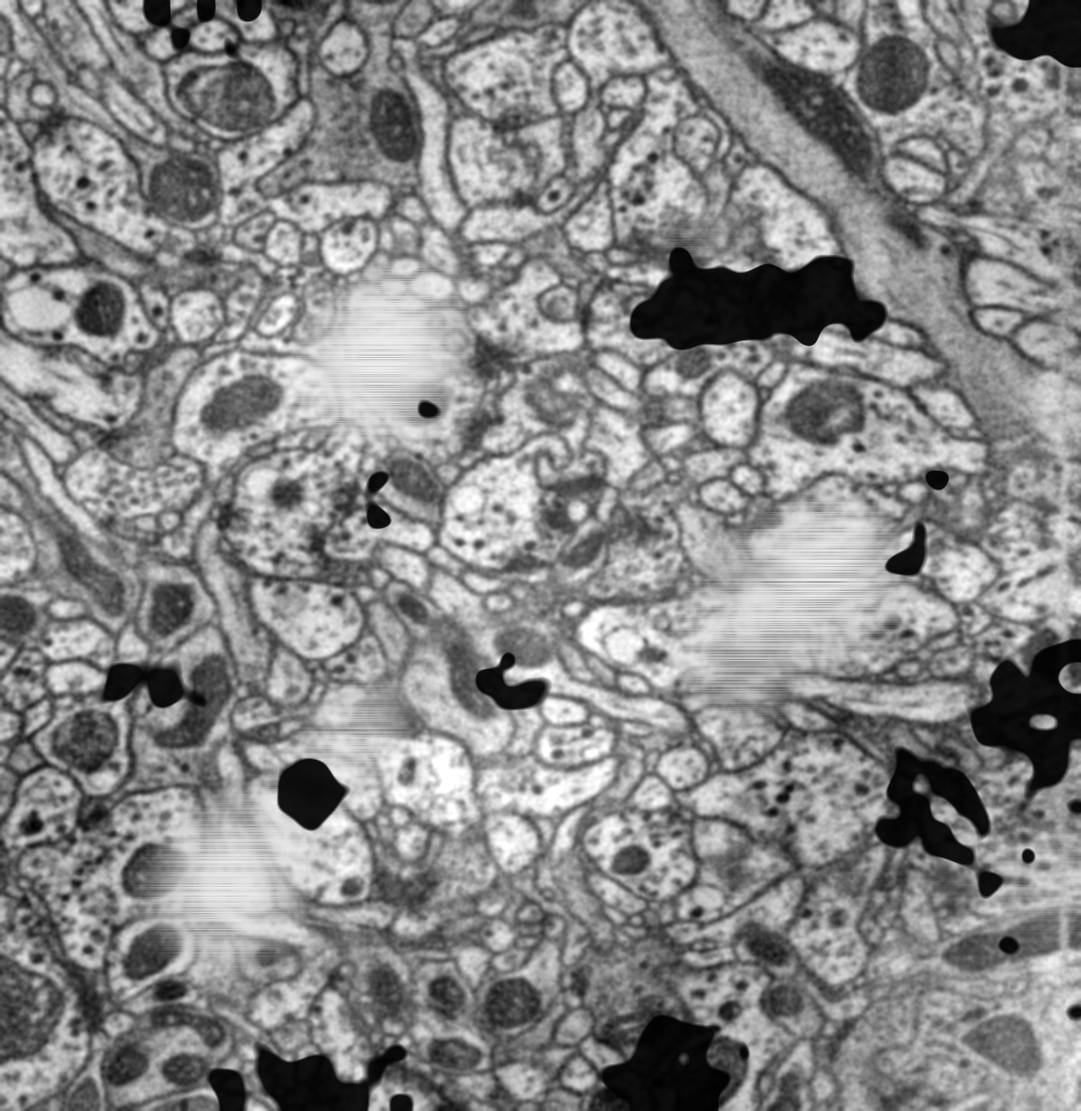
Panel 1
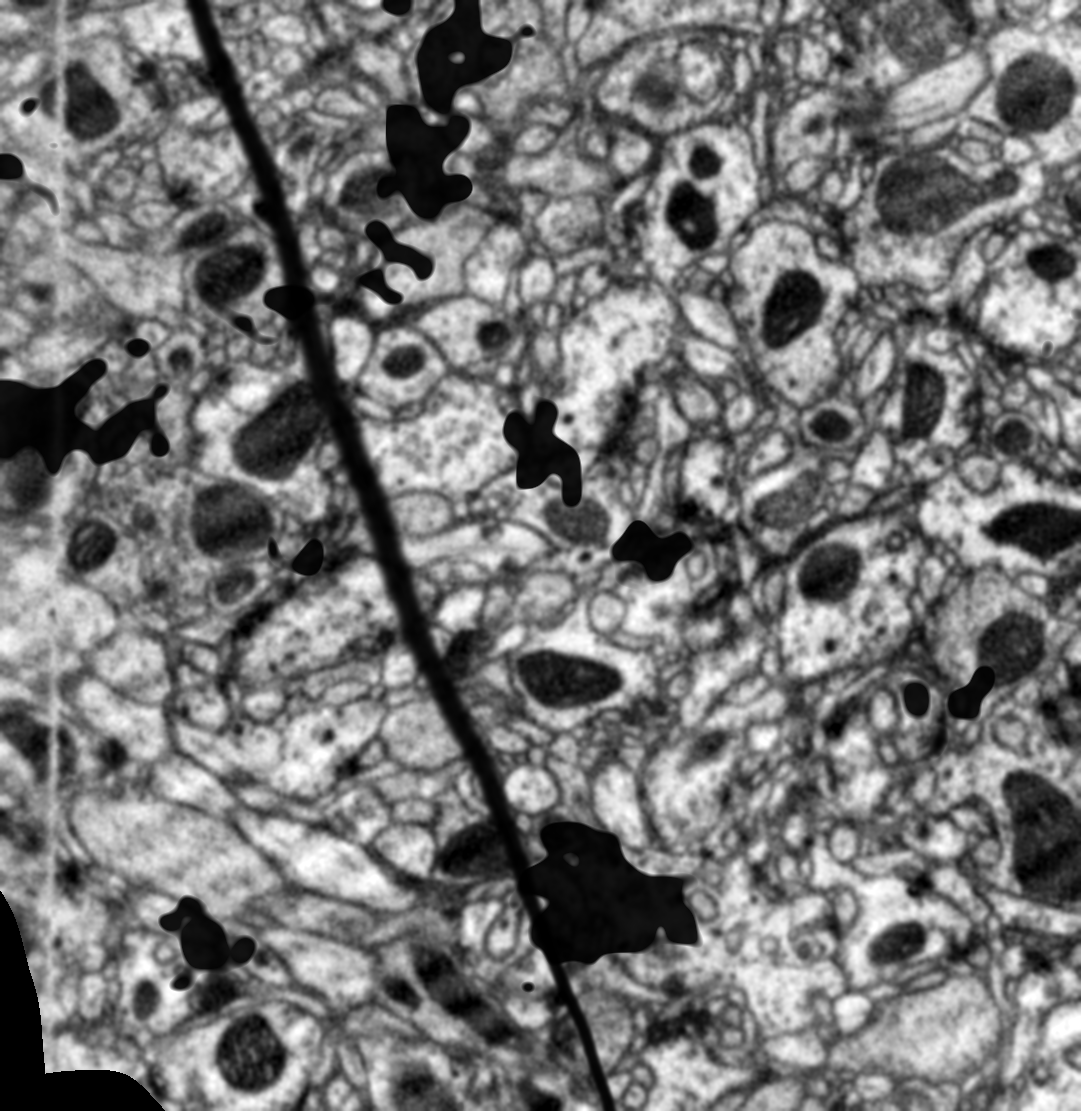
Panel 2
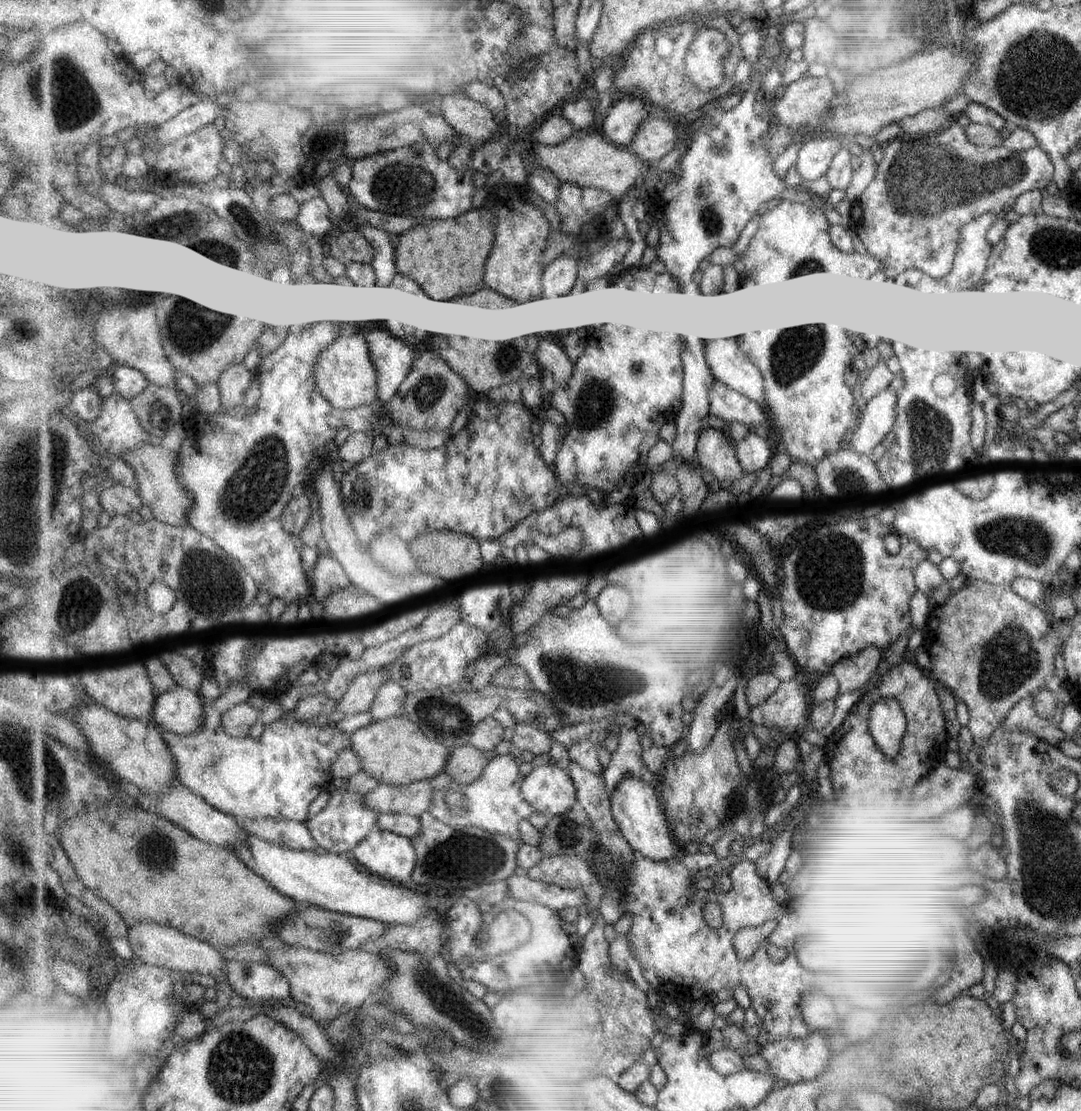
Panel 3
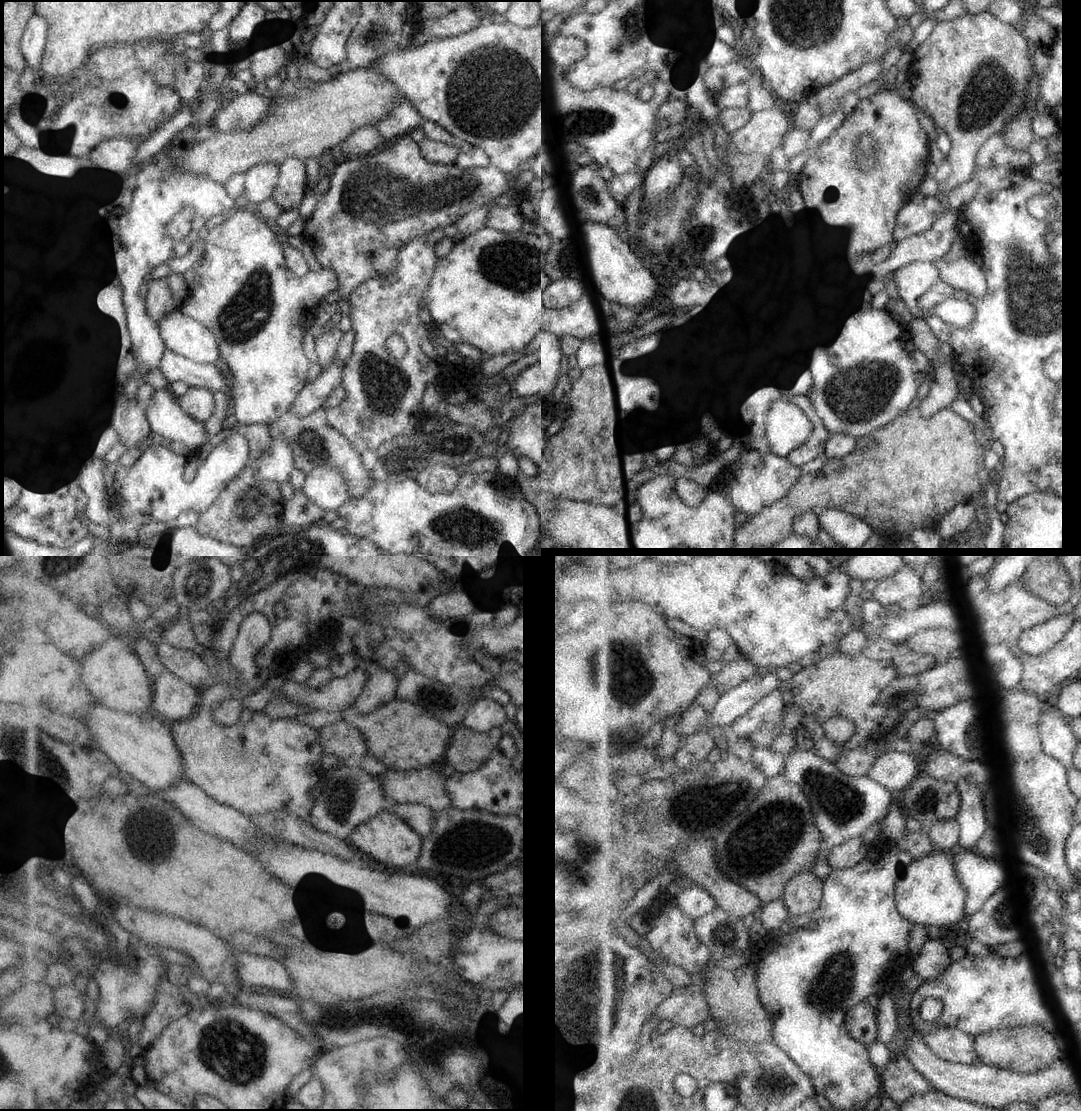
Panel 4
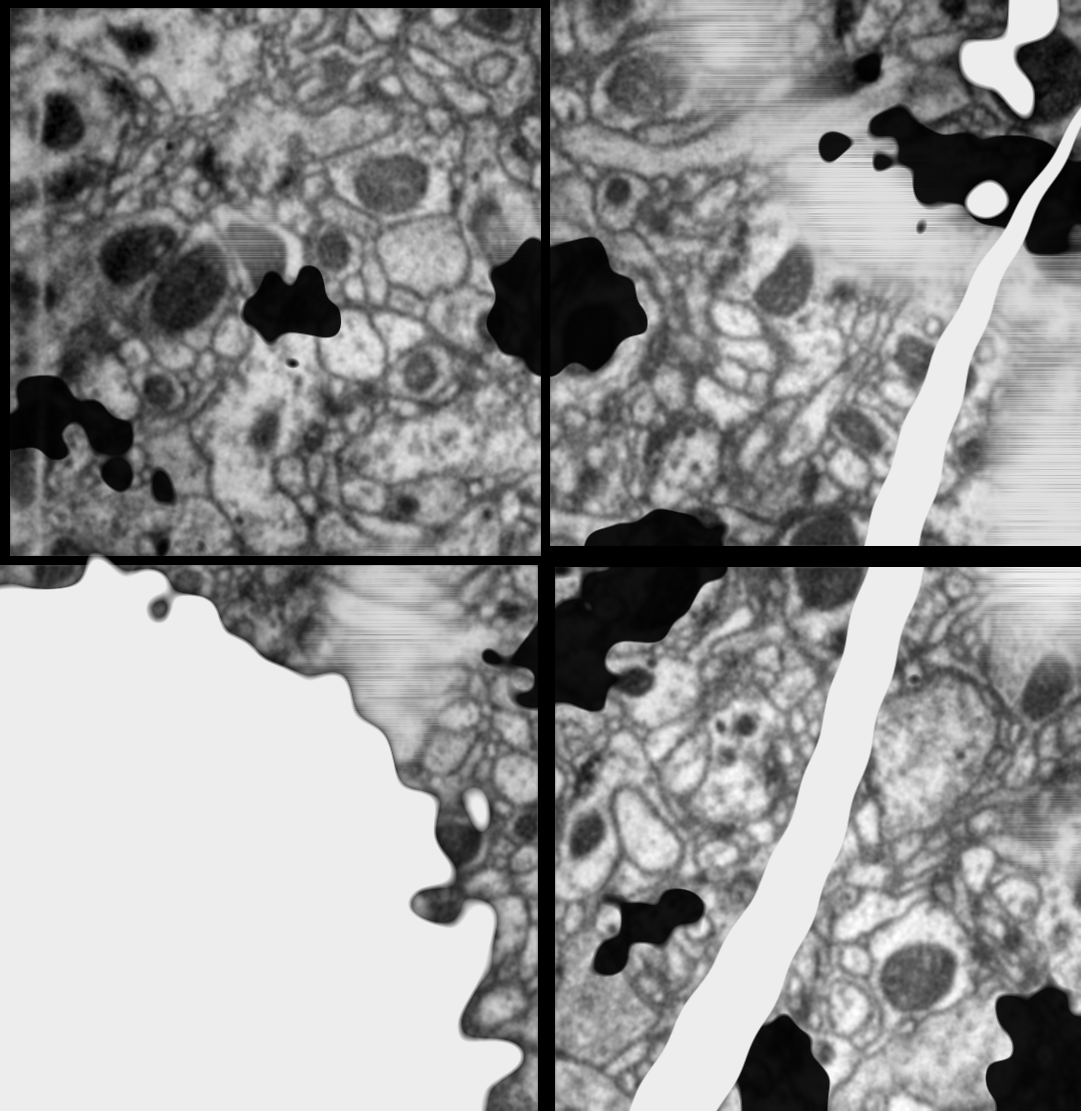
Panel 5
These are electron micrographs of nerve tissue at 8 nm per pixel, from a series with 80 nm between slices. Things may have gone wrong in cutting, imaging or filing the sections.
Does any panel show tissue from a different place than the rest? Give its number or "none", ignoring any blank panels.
1

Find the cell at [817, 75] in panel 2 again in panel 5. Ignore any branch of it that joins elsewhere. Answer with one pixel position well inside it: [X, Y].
[809, 35]

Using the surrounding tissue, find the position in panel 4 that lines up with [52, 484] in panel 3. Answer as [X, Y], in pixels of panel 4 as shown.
[613, 995]

